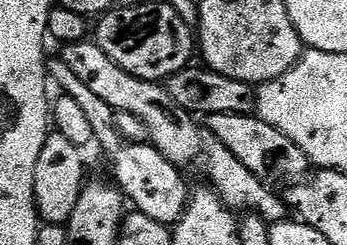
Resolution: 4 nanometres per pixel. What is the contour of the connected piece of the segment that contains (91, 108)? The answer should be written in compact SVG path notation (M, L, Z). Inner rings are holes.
M55 59L49 65L49 77L52 82L60 85L62 92L66 96L77 99L78 105L85 111L85 116L89 119L89 124L93 126L94 144L100 145L107 152L107 157L111 160L111 169L115 172L113 176L114 184L118 185L123 192L124 198L131 201L138 212L149 215L149 219L155 219L157 223L168 227L174 226L183 217L183 212L187 210L189 200L189 188L187 181L182 177L180 166L169 163L161 151L157 151L150 143L140 143L130 141L121 135L121 131L115 122L116 111L109 107L109 103L103 102L90 87L85 87L81 79L77 79L70 67L65 67L62 59Z

